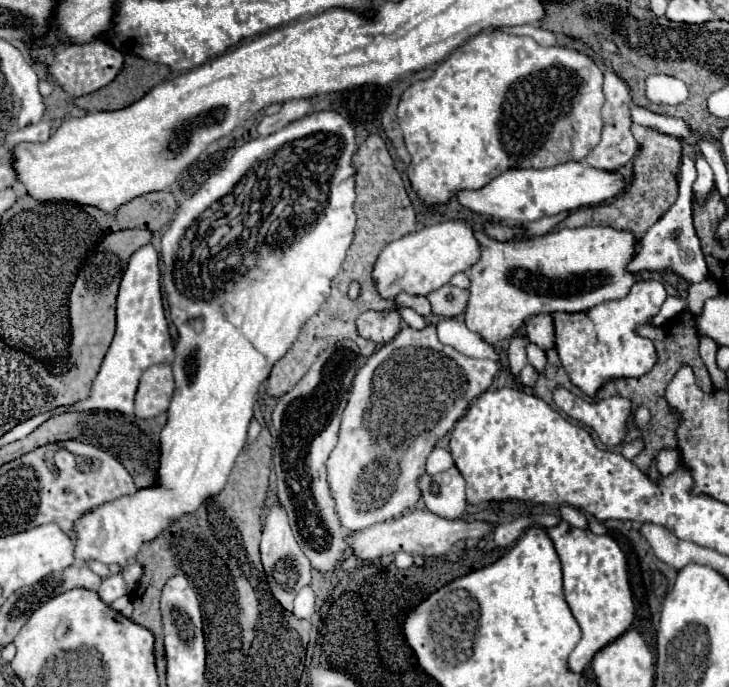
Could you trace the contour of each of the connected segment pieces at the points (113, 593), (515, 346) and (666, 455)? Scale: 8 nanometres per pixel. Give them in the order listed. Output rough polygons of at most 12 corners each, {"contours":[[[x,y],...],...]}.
{"contours":[[[120,574],[108,576],[98,588],[98,596],[112,604],[126,594]],[[516,336],[508,346],[508,362],[514,376],[528,364],[530,340]],[[662,450],[656,458],[662,478],[670,476],[678,466],[678,450]]]}

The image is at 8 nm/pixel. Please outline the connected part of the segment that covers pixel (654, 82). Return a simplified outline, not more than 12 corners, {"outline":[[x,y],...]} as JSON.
{"outline":[[674,76],[646,80],[646,96],[654,104],[680,104],[688,88]]}

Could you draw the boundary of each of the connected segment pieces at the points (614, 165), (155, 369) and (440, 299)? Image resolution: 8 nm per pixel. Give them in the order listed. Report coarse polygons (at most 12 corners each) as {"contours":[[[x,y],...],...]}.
{"contours":[[[604,74],[602,140],[586,162],[618,170],[638,154],[628,86]],[[170,364],[150,366],[136,392],[136,416],[168,410]],[[442,286],[426,296],[436,316],[458,316],[468,290]]]}

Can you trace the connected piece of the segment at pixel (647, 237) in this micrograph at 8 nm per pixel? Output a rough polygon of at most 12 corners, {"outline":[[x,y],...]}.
{"outline":[[694,162],[676,204],[644,234],[634,272],[710,278],[692,224]]}

